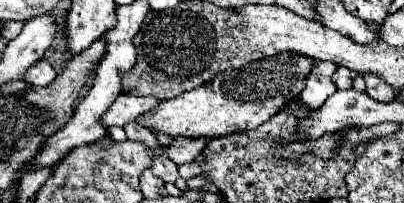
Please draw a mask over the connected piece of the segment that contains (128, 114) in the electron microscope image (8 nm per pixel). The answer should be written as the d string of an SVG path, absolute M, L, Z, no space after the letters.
M121 94L107 110L107 114L103 114L101 122L105 128L111 126L125 126L127 122L133 122L137 116L149 112L151 108L155 108L159 104L157 98L141 98L141 96L125 96Z

